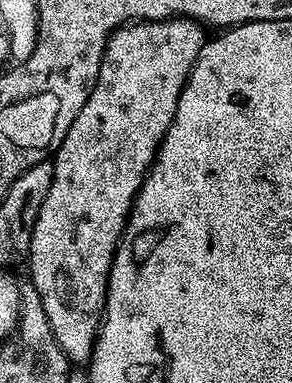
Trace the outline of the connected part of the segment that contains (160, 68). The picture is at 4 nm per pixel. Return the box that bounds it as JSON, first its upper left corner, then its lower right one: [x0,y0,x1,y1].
[27,18,207,366]

